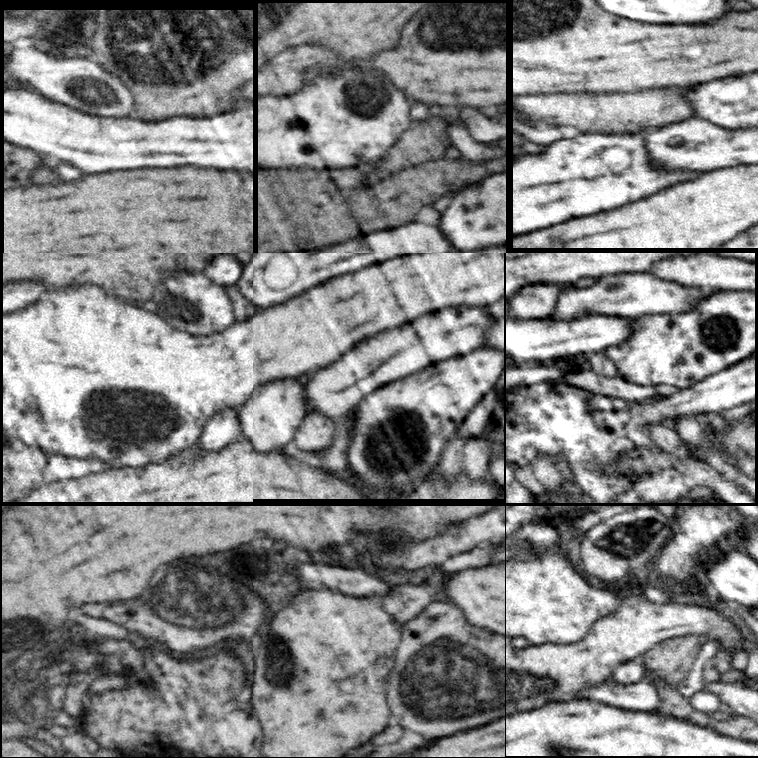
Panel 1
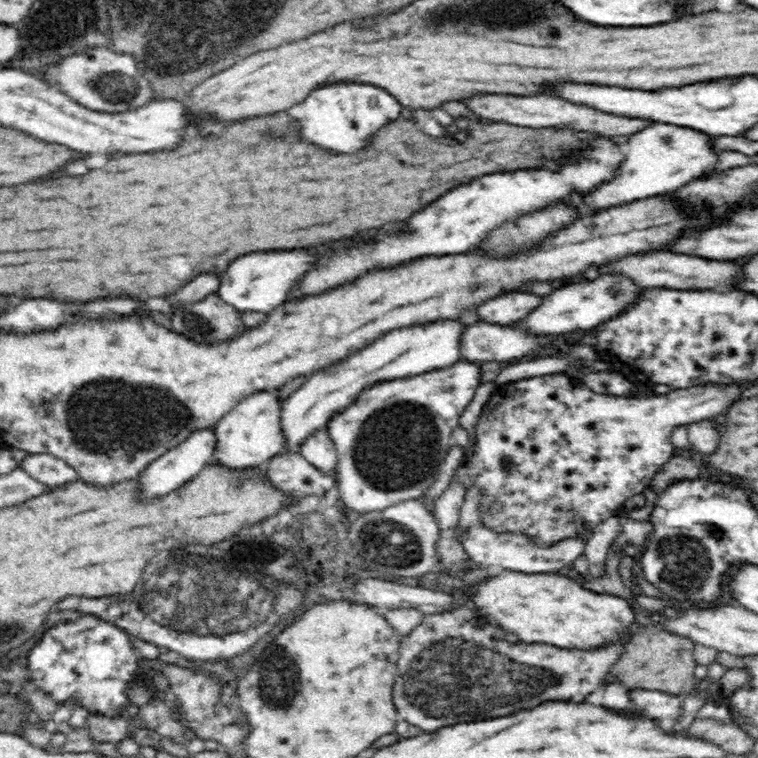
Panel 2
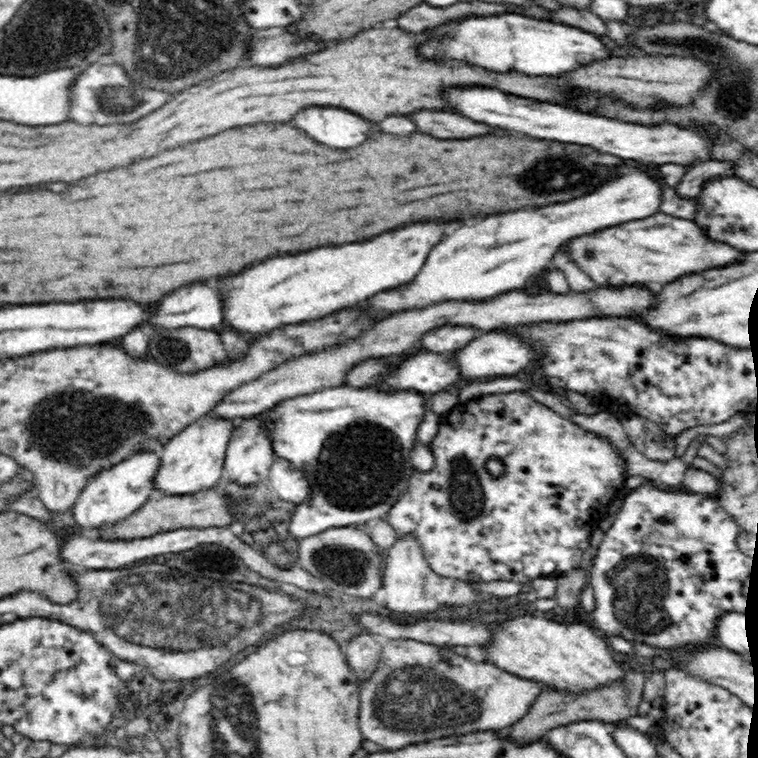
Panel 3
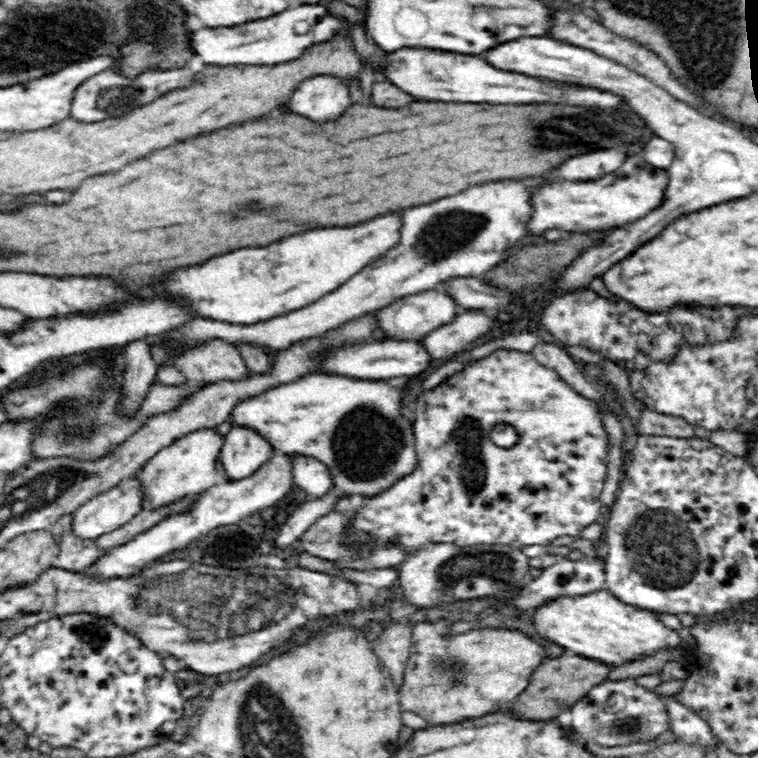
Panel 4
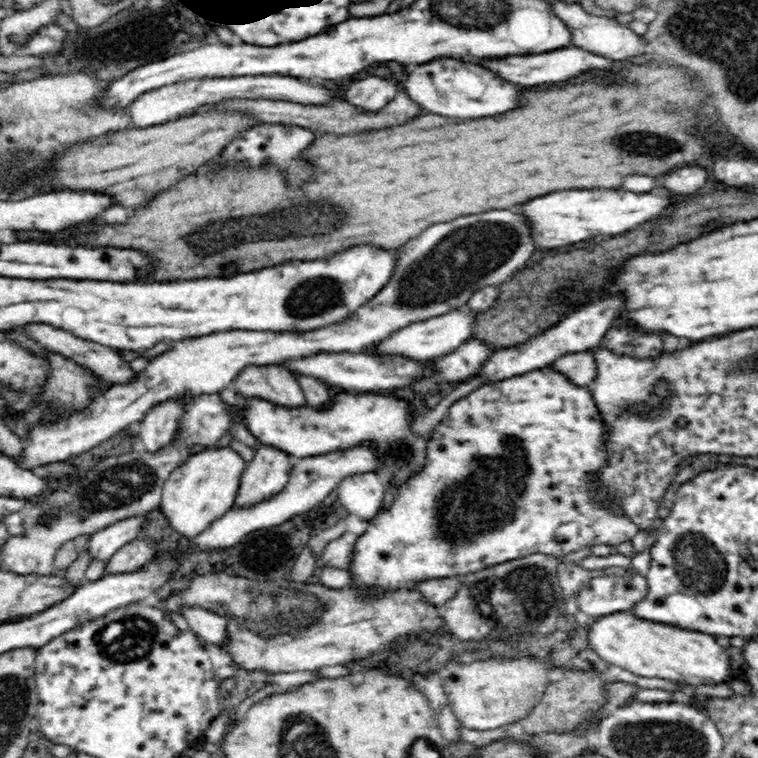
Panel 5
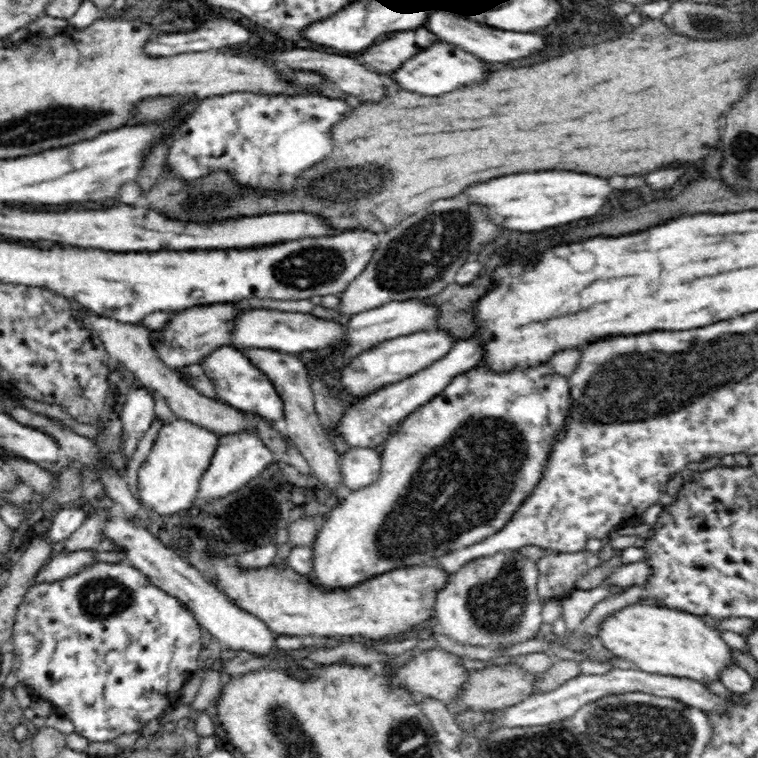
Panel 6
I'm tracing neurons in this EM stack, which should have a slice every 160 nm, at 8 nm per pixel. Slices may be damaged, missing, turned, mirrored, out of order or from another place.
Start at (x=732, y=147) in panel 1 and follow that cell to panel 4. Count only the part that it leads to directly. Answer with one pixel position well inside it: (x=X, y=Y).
(x=466, y=235)

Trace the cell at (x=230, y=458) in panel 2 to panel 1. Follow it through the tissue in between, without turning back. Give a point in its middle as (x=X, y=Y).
(x=269, y=417)

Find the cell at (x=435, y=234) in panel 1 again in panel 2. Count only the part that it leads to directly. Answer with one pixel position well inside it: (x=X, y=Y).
(x=257, y=282)

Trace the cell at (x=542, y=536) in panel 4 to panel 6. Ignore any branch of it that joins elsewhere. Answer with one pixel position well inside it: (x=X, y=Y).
(x=460, y=467)

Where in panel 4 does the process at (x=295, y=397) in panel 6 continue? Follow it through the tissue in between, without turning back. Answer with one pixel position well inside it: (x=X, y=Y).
(x=215, y=362)

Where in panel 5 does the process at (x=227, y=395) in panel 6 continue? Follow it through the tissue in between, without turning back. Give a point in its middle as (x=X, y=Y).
(x=303, y=432)

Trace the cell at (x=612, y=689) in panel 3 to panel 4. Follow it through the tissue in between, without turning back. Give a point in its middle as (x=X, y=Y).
(x=559, y=683)

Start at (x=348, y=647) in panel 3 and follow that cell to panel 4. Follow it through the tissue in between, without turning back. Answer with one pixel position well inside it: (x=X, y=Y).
(x=393, y=647)

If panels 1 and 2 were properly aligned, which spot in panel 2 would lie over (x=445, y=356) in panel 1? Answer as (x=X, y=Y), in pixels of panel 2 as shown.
(x=446, y=362)

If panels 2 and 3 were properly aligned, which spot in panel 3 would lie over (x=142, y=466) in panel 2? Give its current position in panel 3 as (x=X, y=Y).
(x=105, y=481)

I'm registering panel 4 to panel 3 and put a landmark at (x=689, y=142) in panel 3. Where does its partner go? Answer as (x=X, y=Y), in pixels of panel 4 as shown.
(x=670, y=97)

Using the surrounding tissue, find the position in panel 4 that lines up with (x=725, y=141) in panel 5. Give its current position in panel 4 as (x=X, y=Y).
(x=684, y=122)

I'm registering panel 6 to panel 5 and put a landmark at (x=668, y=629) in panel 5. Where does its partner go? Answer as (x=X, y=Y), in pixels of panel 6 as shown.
(x=649, y=617)

